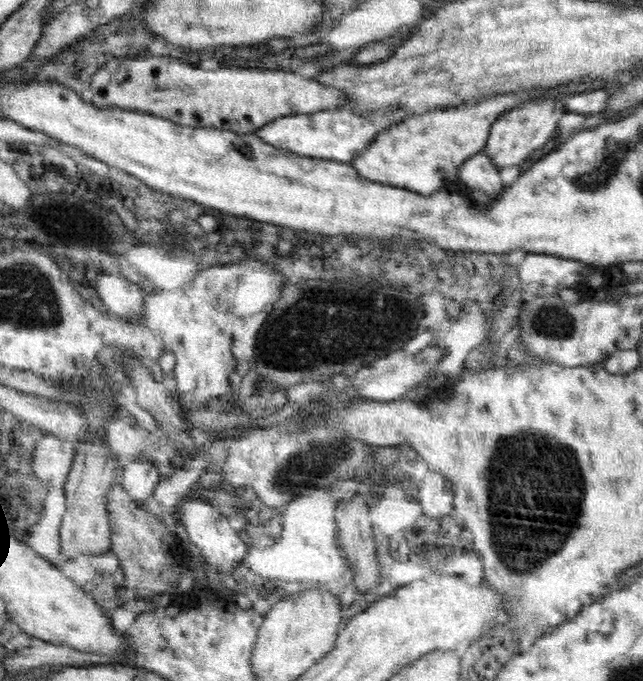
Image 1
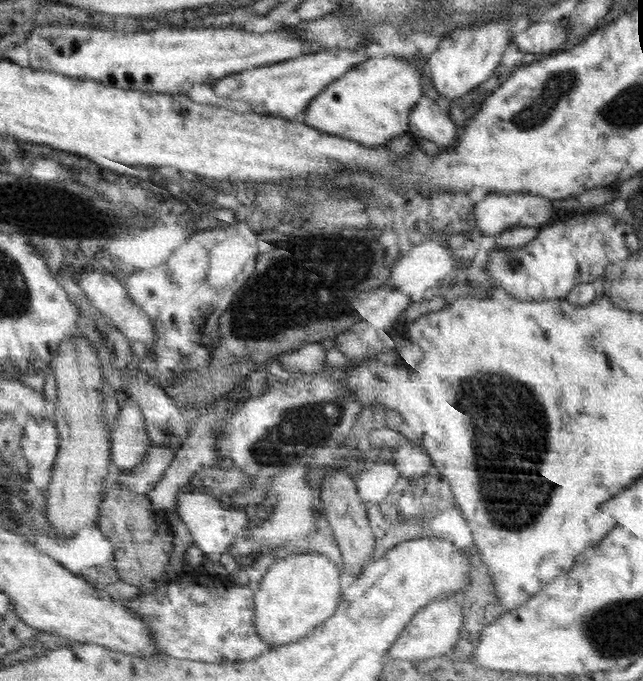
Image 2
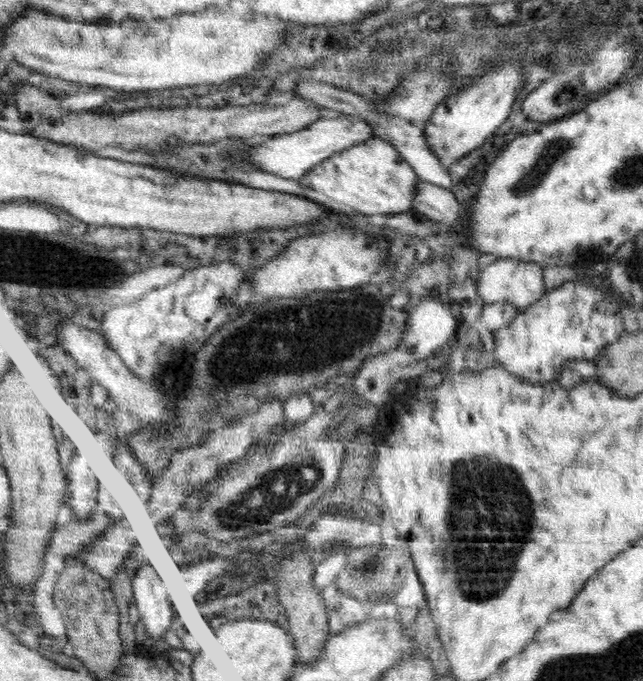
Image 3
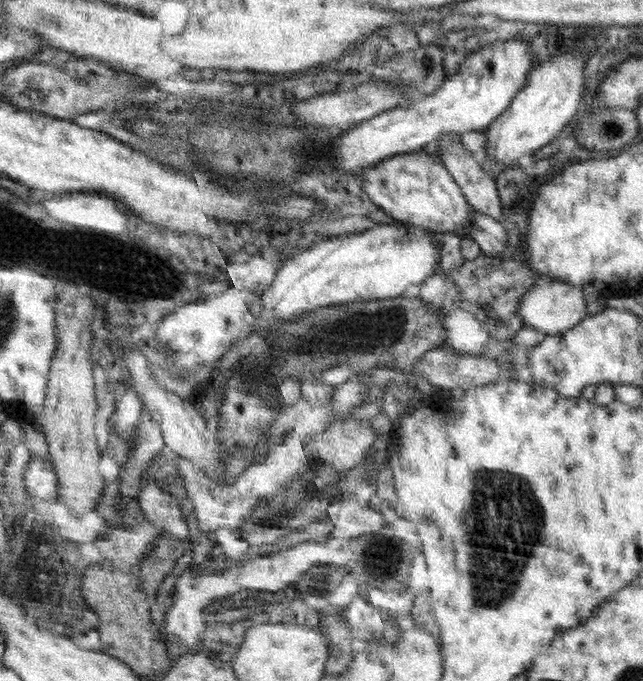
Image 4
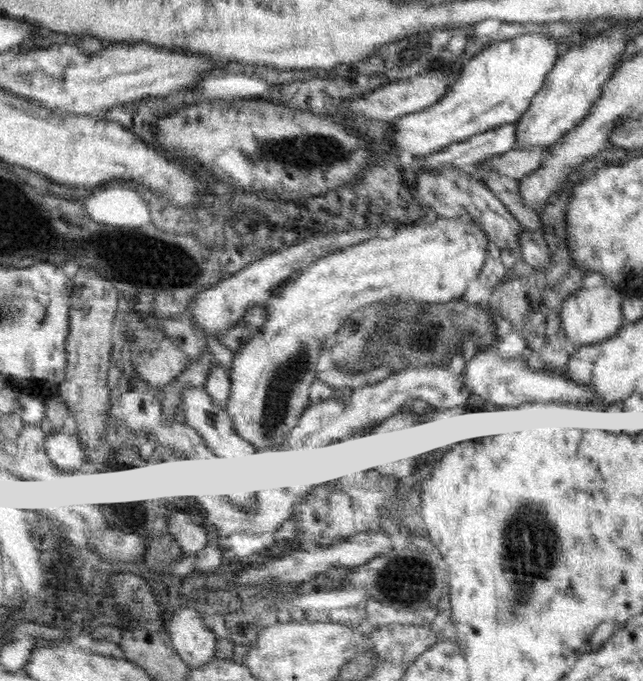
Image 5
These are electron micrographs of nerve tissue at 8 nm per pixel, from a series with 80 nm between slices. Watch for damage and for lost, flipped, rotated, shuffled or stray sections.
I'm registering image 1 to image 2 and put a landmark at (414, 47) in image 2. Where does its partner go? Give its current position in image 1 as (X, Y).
(479, 103)

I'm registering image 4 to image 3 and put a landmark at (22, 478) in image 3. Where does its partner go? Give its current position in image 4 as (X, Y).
(64, 476)

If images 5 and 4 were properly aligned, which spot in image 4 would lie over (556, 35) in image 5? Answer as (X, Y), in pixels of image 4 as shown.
(543, 33)

